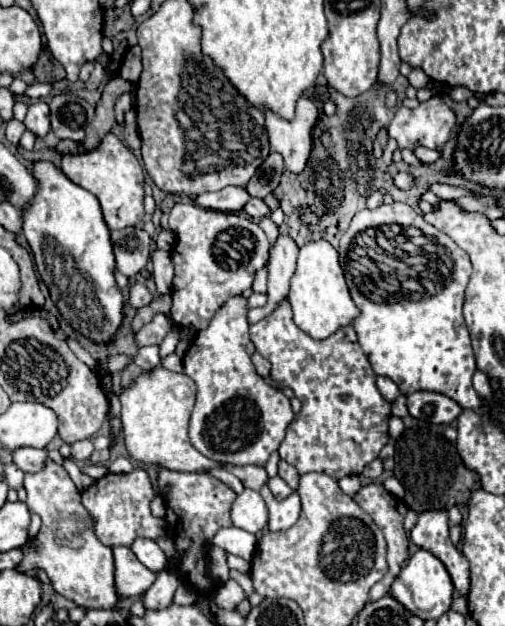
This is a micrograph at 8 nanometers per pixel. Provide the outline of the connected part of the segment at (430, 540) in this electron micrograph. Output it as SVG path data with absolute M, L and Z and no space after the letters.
M427 510L425 514L419 514L419 520L411 530L411 540L445 564L457 594L469 592L469 562L449 538L447 510Z

